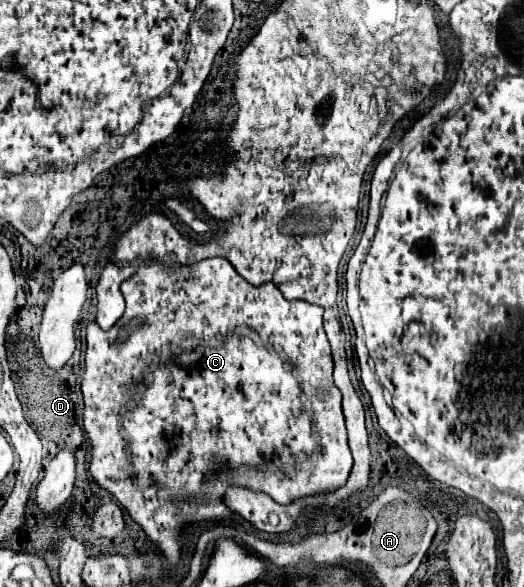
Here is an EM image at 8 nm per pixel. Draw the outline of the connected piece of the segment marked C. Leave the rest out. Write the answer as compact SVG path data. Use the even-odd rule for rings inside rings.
M208 258L208 260L202 260L192 266L182 266L182 264L168 266L160 260L146 260L144 264L138 266L138 270L128 280L122 282L122 294L126 300L126 310L124 310L122 318L108 332L102 330L96 322L90 322L86 328L88 348L86 348L86 372L82 378L82 394L84 394L84 406L86 406L84 408L84 430L92 444L90 474L96 480L96 484L100 488L104 488L106 492L110 492L118 500L118 504L128 510L130 518L148 532L150 540L158 546L158 550L164 554L164 558L170 564L176 564L180 560L182 544L179 539L181 539L181 529L185 523L215 518L226 519L234 514L223 503L223 496L228 486L246 486L254 492L268 494L272 500L276 500L280 504L292 504L298 498L330 494L336 488L346 484L350 470L352 470L352 454L350 454L348 440L346 440L346 426L344 426L344 416L342 416L342 394L336 388L333 380L334 360L326 332L322 328L322 312L324 310L320 306L304 302L304 300L288 302L282 296L282 292L270 282L252 286L244 278L240 278L234 272L232 264L228 264L228 260L224 260L224 258ZM140 314L144 316L146 322L138 328ZM124 404L128 404L128 412L122 416L122 430L124 430L124 434L122 434L120 432L120 412L124 412ZM312 420L316 420L316 432L314 432Z

